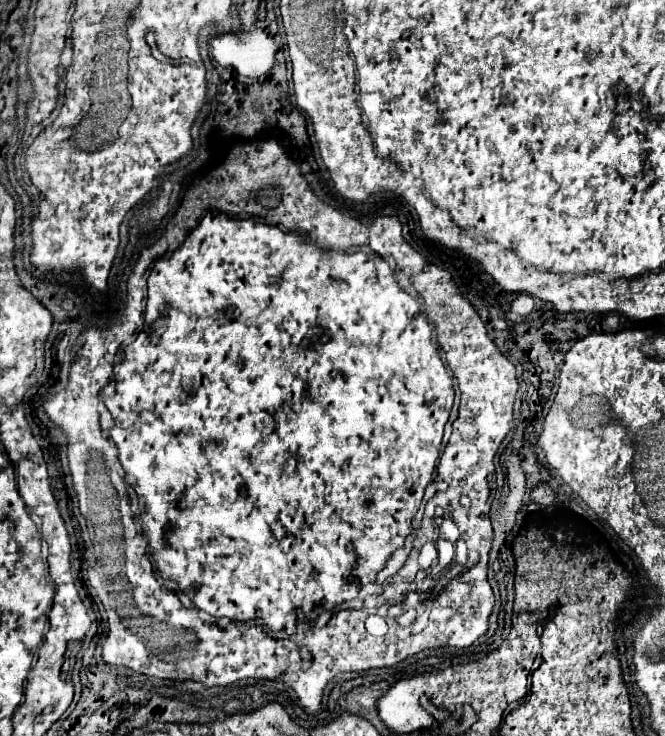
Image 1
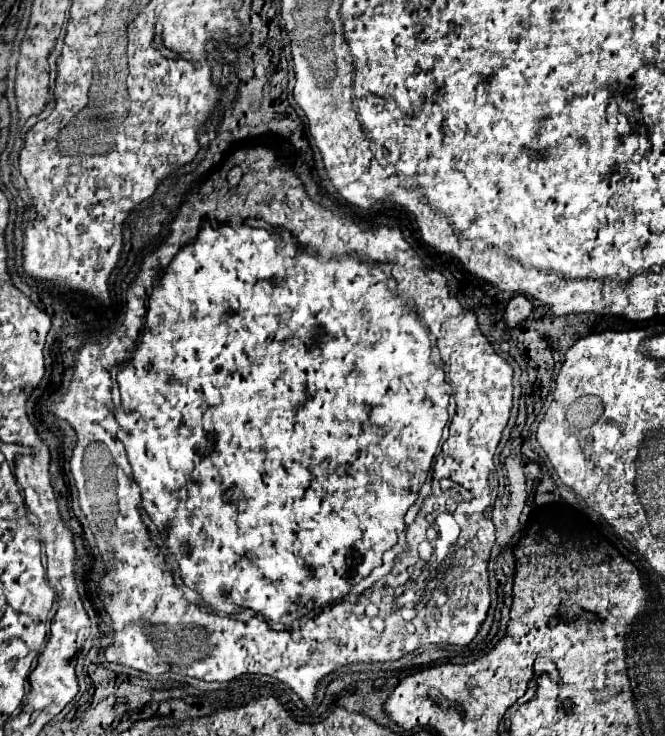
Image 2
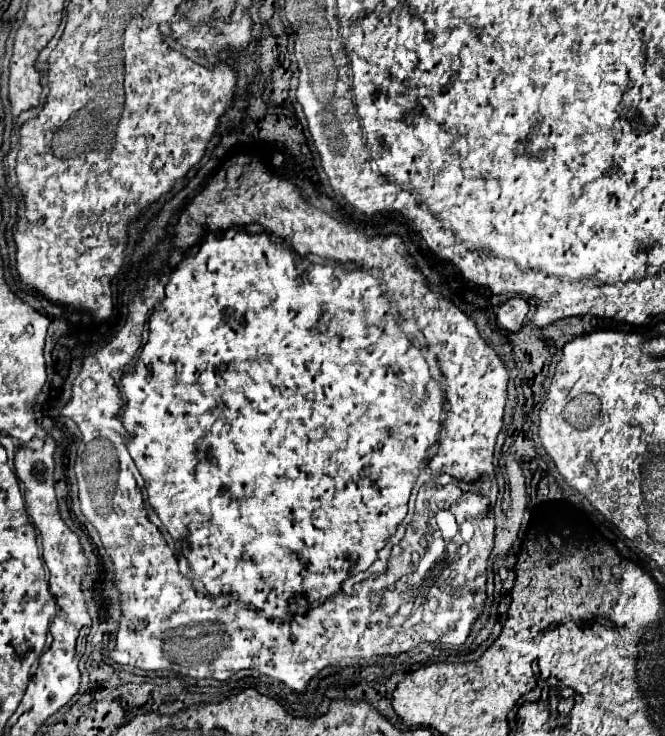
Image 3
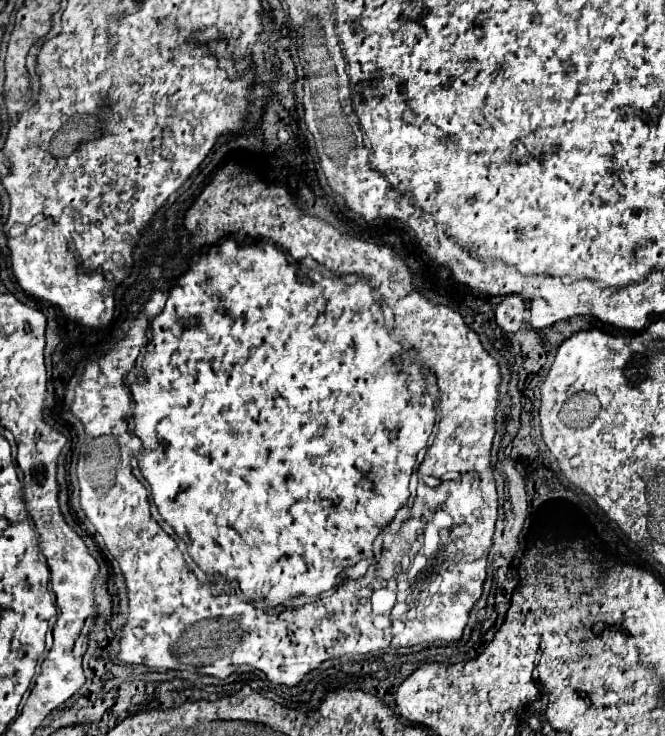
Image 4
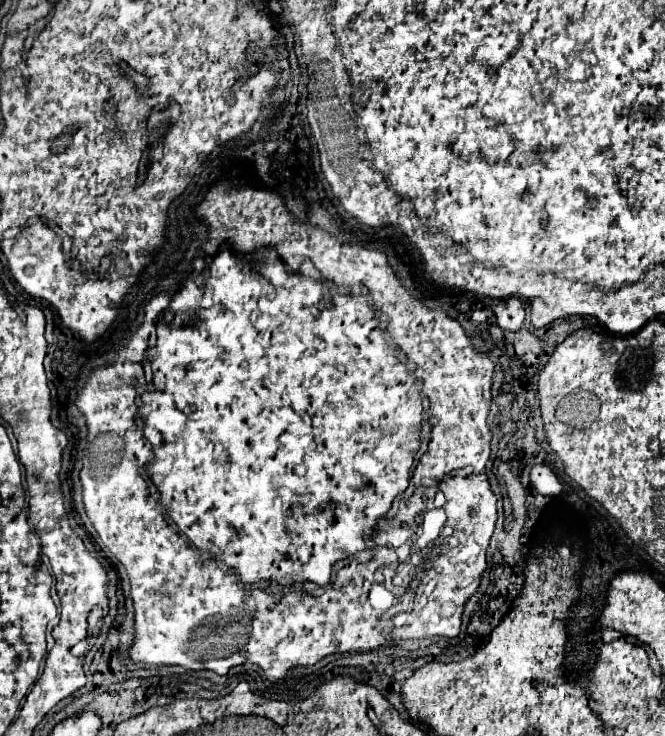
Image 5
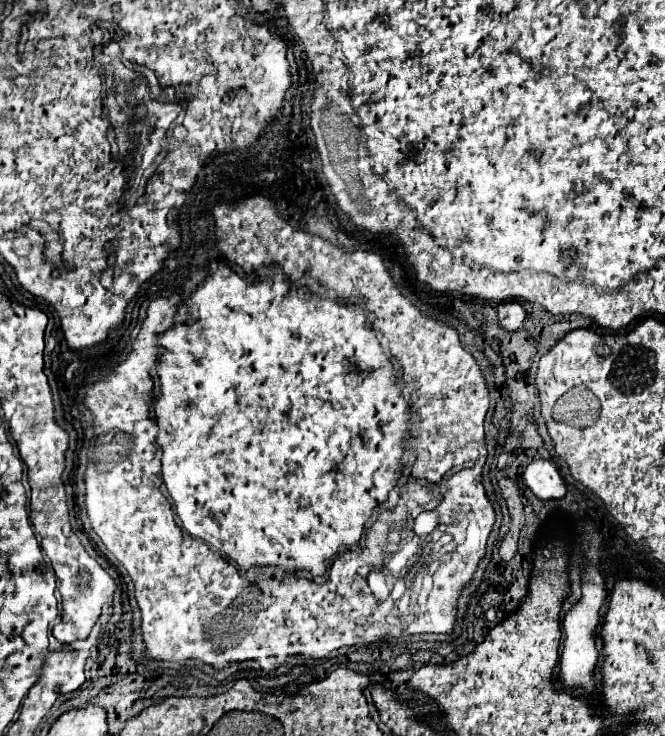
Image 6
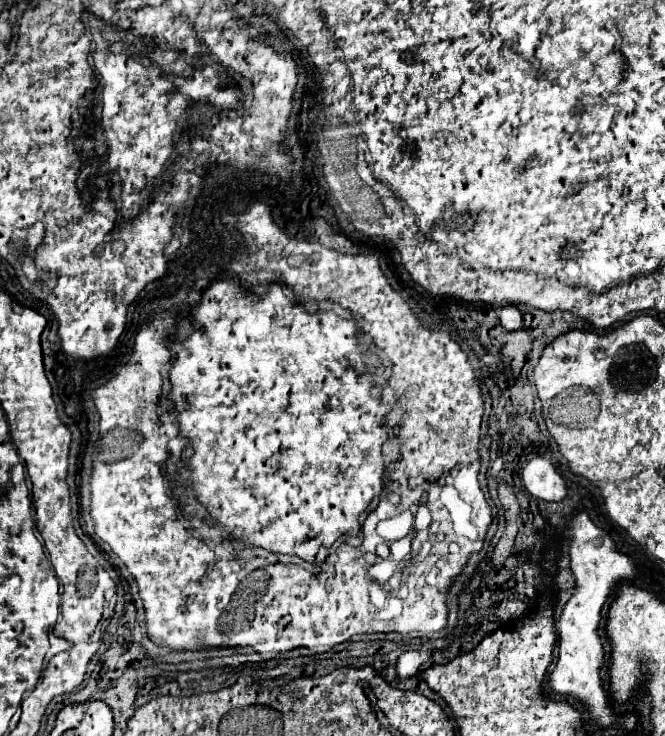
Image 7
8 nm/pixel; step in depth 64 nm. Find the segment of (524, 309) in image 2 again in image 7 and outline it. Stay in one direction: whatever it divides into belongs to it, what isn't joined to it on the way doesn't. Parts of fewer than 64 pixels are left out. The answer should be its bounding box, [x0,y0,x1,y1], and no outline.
[500,306,522,330]

